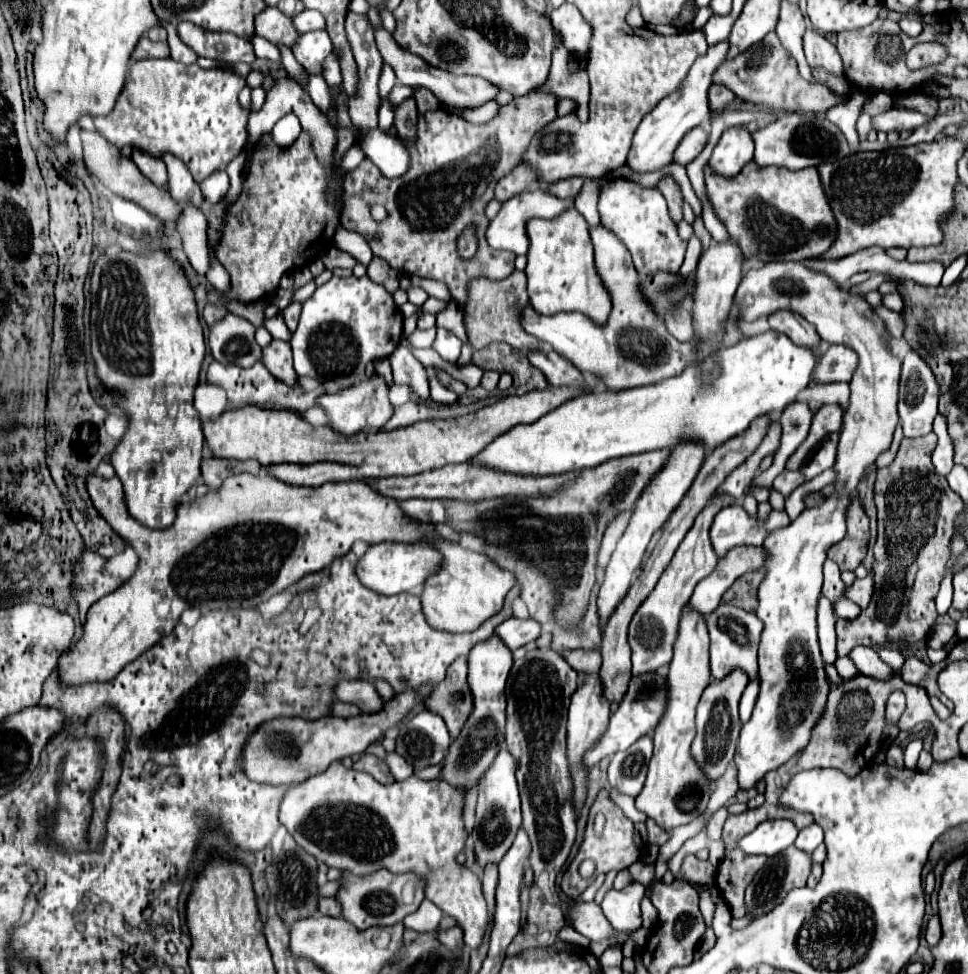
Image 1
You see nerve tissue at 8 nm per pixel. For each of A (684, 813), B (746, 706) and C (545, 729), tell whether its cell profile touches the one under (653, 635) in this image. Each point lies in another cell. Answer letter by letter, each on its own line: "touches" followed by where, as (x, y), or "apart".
A: touches (676, 635)
B: apart
C: apart

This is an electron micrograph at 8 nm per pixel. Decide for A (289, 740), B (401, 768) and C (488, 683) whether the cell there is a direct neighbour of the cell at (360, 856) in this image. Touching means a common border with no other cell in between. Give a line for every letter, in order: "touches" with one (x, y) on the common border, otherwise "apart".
A: touches (315, 774)
B: touches (404, 779)
C: touches (453, 784)

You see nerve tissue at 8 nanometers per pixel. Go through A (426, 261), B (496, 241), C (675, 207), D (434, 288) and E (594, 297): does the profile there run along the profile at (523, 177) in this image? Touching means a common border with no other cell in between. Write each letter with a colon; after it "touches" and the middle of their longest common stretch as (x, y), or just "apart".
A: touches (503, 176)
B: touches (519, 192)
C: apart
D: apart
E: apart

